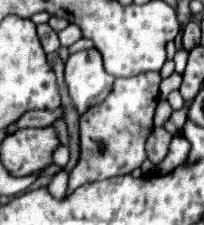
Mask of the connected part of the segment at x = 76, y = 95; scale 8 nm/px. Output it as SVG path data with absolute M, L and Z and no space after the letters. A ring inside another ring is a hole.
M88 49L88 51L78 51L72 53L66 61L66 85L70 91L72 101L76 103L78 111L84 113L88 111L92 105L98 105L106 99L106 95L112 91L114 85L114 77L110 73L106 73L104 65L102 65L102 57L96 49Z

